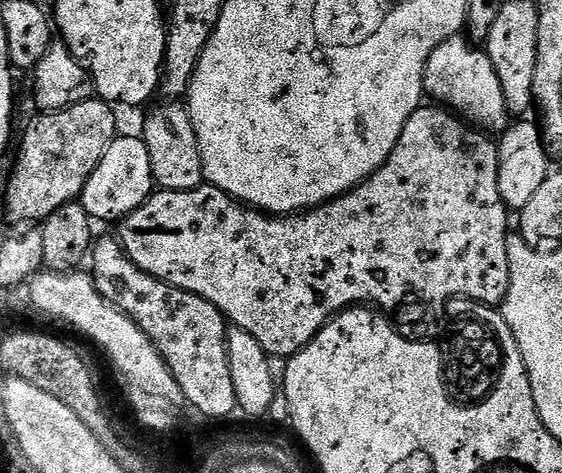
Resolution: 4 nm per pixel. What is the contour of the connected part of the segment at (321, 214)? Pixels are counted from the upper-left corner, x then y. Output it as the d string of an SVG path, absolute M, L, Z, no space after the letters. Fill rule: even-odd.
M422 106L406 122L390 158L376 173L362 181L357 188L351 188L335 200L328 200L324 204L311 210L278 216L265 214L259 208L250 208L241 204L239 200L228 196L222 190L213 188L205 182L194 190L185 192L153 191L152 196L138 210L125 216L119 225L118 239L121 248L143 272L166 282L175 288L193 292L210 302L224 315L229 325L246 330L246 334L254 334L258 342L268 352L269 357L287 358L300 352L316 337L316 333L346 308L353 306L371 306L389 317L393 324L404 330L412 330L424 316L424 312L431 310L435 304L441 306L463 298L476 300L479 304L503 305L508 287L510 286L510 258L508 257L508 215L510 209L502 198L502 190L498 186L498 166L500 165L500 150L497 141L491 135L477 130L472 124L465 122L459 115L453 114L444 106Z

